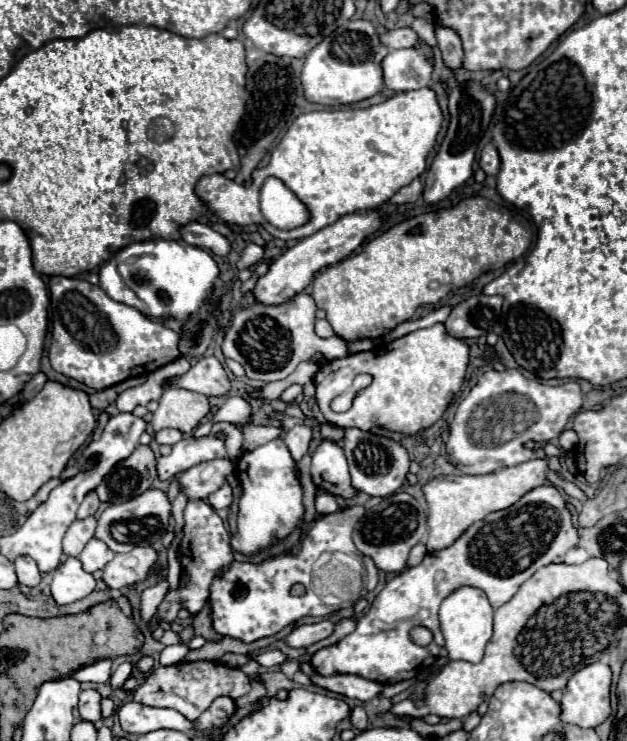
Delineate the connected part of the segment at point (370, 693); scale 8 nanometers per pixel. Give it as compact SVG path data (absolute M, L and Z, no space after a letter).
M316 673L312 677L312 681L320 687L328 689L328 691L346 695L350 699L360 699L360 701L370 701L376 695L380 695L382 689L384 689L382 683L370 681L370 679L364 679L364 677L356 677L356 675L330 675L330 677L324 677L324 675Z

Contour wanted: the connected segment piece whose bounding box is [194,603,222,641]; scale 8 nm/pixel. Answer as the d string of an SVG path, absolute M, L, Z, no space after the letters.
M206 603L206 607L194 617L194 631L196 635L208 639L208 641L216 641L222 635L216 635L216 631L212 631L212 611L210 611L210 603Z

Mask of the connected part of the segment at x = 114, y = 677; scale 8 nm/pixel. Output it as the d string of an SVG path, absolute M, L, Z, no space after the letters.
M129 662L120 664L110 677L110 684L113 690L120 688L124 681L129 677L134 665Z

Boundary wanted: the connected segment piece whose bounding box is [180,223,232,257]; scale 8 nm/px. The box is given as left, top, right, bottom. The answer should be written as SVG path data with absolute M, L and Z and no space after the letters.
M188 223L180 229L182 233L182 239L188 243L188 245L194 245L194 247L202 247L202 249L208 249L212 251L214 255L228 255L230 253L230 241L220 235L218 231L210 229L208 225L202 225L202 223Z

